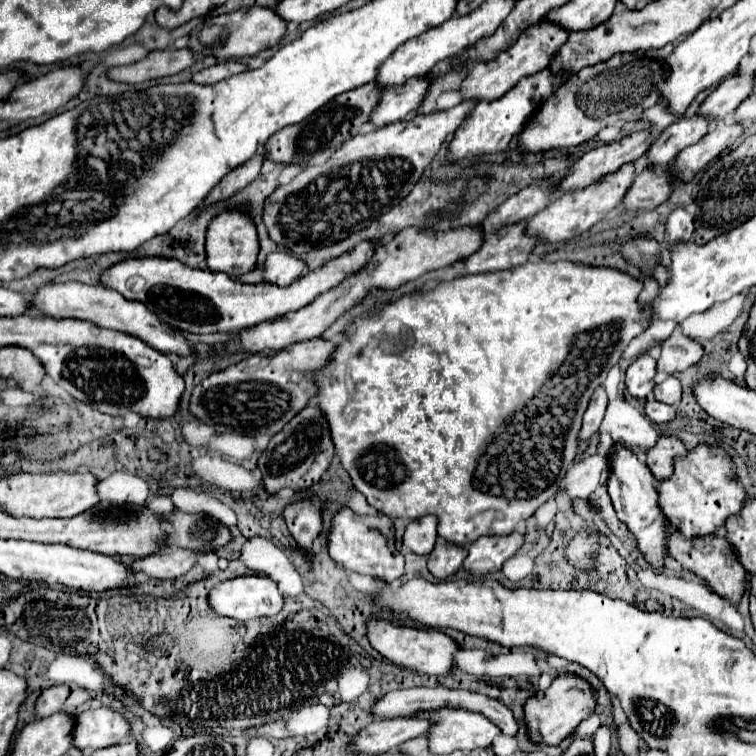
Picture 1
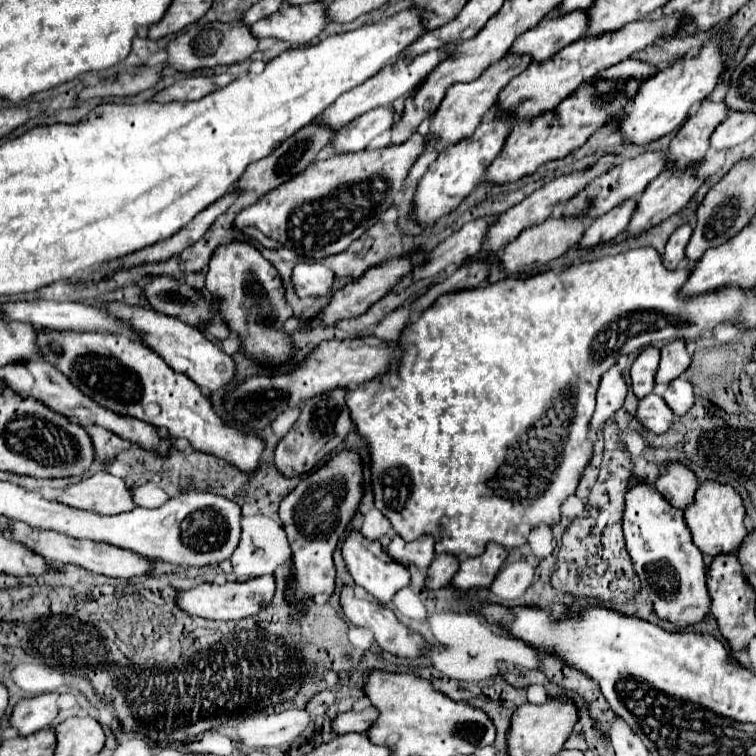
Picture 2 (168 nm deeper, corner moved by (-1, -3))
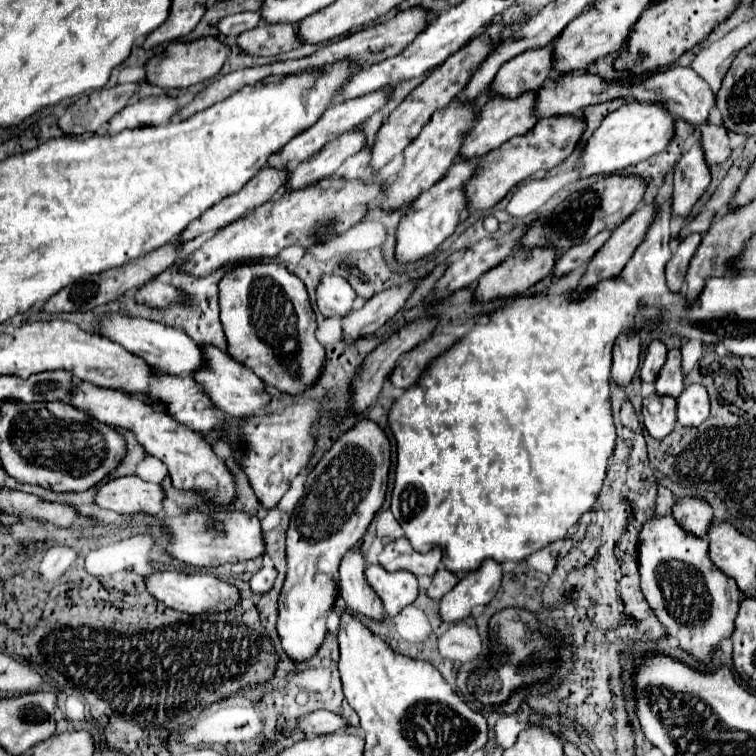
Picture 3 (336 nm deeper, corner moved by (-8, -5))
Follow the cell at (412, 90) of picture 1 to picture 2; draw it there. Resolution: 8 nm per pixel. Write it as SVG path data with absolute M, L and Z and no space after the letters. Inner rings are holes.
M375 108L367 114L351 120L343 130L335 136L335 152L359 152L363 150L375 136L379 136L385 130L391 130L393 126L393 110L391 108Z

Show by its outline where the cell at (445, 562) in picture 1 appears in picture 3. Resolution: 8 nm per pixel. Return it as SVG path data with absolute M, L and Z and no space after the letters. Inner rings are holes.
M440 568L436 574L434 574L434 580L428 588L428 598L432 600L440 600L444 594L448 594L454 586L458 584L458 576L452 574L450 570L446 568Z

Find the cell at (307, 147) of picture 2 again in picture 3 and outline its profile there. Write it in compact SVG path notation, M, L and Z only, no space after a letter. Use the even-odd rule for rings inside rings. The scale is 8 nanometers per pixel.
M268 166L262 168L262 172L258 172L254 180L250 180L250 184L242 188L242 192L236 192L234 196L226 196L226 200L220 200L218 204L214 204L214 208L210 208L210 212L204 212L198 220L194 220L194 224L190 224L190 228L182 232L180 242L182 244L190 242L206 232L220 230L232 224L234 220L244 218L250 210L262 206L278 190L282 190L286 184L286 176L288 176L286 170L278 172Z

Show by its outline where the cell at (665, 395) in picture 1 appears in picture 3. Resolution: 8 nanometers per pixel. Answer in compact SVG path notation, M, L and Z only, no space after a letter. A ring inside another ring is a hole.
M690 384L678 396L678 422L682 426L698 426L708 418L710 400L700 384Z

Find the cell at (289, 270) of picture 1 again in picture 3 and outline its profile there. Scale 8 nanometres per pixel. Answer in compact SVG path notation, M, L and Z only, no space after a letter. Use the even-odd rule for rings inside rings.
M332 274L322 276L316 298L322 316L346 316L348 312L352 312L356 292L350 288L350 284L346 284L346 280Z

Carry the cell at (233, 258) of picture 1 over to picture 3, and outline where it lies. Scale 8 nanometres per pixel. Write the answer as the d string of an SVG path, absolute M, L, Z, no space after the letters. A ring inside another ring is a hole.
M242 264L226 274L220 282L220 320L228 338L228 354L244 366L250 366L256 376L260 376L268 386L280 390L282 394L296 396L312 388L318 380L326 352L316 340L316 314L310 306L310 298L304 282L290 274L280 264Z

